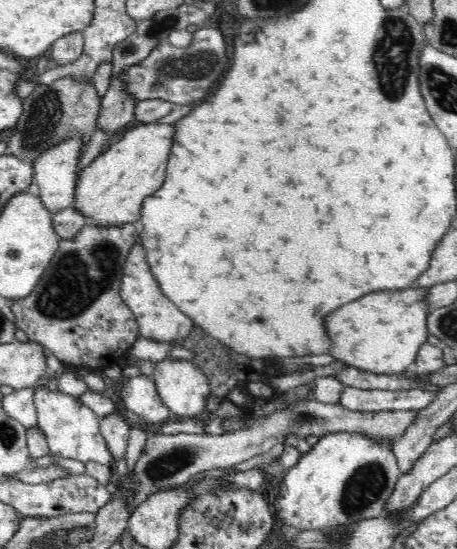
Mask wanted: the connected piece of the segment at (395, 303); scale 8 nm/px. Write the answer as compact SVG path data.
M411 286L373 292L357 302L345 304L327 318L327 332L333 340L333 354L330 355L337 361L373 374L399 375L407 372L429 336L424 320L430 308L427 298L425 287Z

